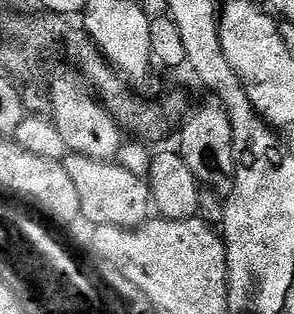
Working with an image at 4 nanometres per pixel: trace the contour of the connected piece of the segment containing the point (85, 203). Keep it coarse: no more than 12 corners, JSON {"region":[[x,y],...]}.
{"region":[[116,161],[63,162],[81,218],[135,230],[151,218],[149,183]]}

